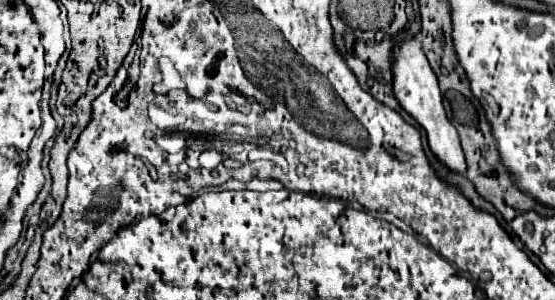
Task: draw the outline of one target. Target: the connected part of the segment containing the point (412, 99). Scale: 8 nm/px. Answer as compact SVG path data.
M404 40L404 42L400 42L400 48L396 48L396 52L394 52L394 96L398 98L400 106L410 116L414 116L418 120L418 124L426 130L430 148L436 154L436 158L440 162L444 162L452 172L464 174L466 162L464 162L464 154L460 148L458 132L446 118L446 110L442 106L442 94L438 88L436 74L432 72L428 58L424 56L418 40Z

